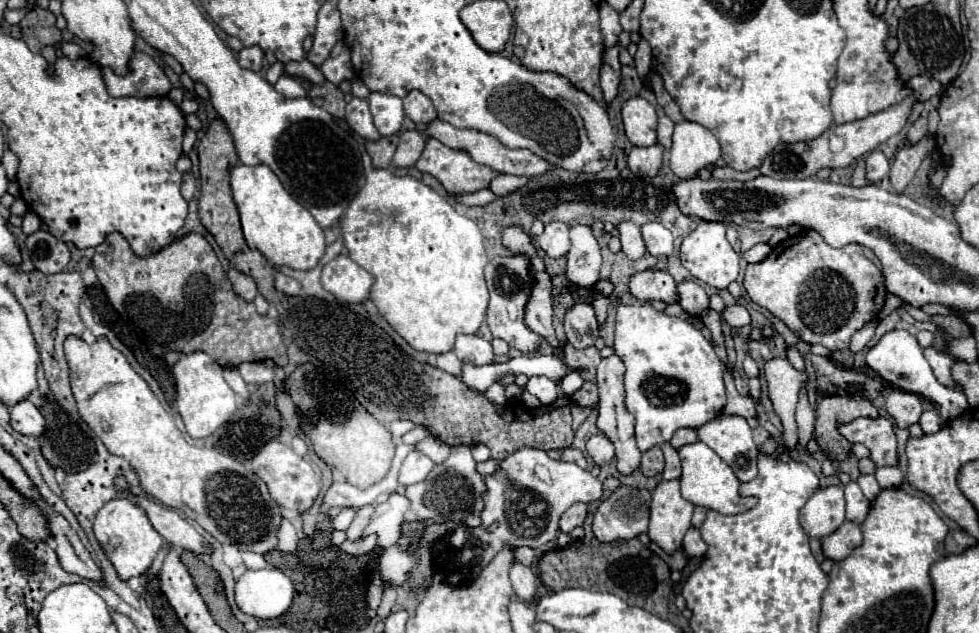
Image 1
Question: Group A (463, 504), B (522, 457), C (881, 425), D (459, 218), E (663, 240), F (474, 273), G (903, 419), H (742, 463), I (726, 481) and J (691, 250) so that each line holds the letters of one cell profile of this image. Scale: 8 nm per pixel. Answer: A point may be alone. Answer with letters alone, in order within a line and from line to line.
A
B
C
D F
E
G
H
I
J

